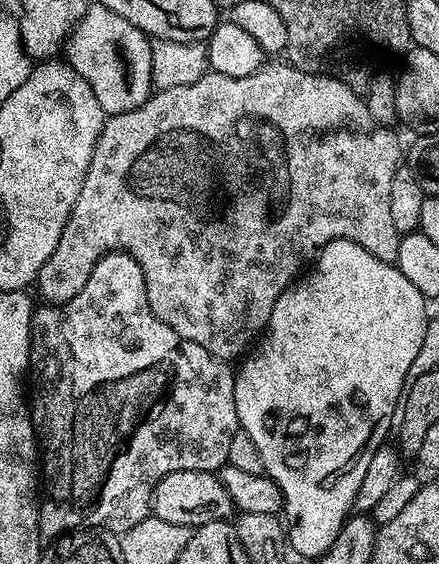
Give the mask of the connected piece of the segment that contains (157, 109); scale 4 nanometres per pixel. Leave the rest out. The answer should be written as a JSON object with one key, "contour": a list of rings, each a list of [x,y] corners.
{"contour":[[[265,63],[253,71],[253,75],[244,77],[230,77],[208,71],[204,77],[197,79],[197,83],[189,83],[189,87],[160,89],[152,92],[151,98],[141,103],[141,107],[107,117],[97,139],[97,147],[93,147],[87,174],[81,183],[81,195],[77,195],[77,203],[73,203],[73,211],[61,231],[61,239],[57,239],[57,247],[53,247],[53,255],[49,255],[49,259],[45,259],[39,268],[37,286],[42,300],[48,305],[64,305],[73,299],[73,295],[77,295],[77,291],[81,291],[89,279],[91,269],[106,253],[128,253],[137,259],[145,275],[151,313],[157,315],[161,323],[173,327],[177,335],[209,351],[211,357],[232,359],[266,330],[267,320],[279,296],[304,272],[303,265],[310,266],[334,237],[349,239],[365,247],[369,255],[377,255],[377,259],[395,263],[401,234],[397,227],[393,227],[389,190],[393,188],[393,175],[405,157],[404,150],[399,150],[399,137],[394,133],[396,130],[376,125],[369,115],[366,100],[344,81],[326,77],[323,73],[306,73],[293,68],[290,63],[282,64]]]}

